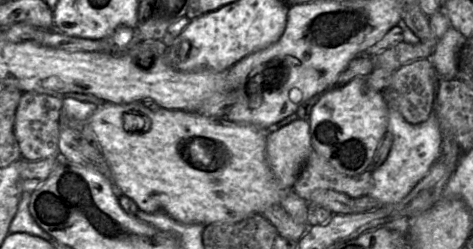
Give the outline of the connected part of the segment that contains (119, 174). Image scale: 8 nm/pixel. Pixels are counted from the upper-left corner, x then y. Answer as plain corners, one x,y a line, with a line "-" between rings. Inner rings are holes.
141,101
132,104
140,106
142,108
140,112
143,114
129,114
128,111
124,111
123,104
105,102
98,106
87,122
97,136
99,149
109,164
117,187
122,192
122,195
132,199
141,211
152,214
164,213
175,221
188,225
202,224
207,226
213,223
234,223
251,215
261,214
268,207
280,204
282,189
291,189
279,186
268,165
266,158
266,130
247,123
231,122
223,117
206,117
186,111
160,109
153,112
146,108

